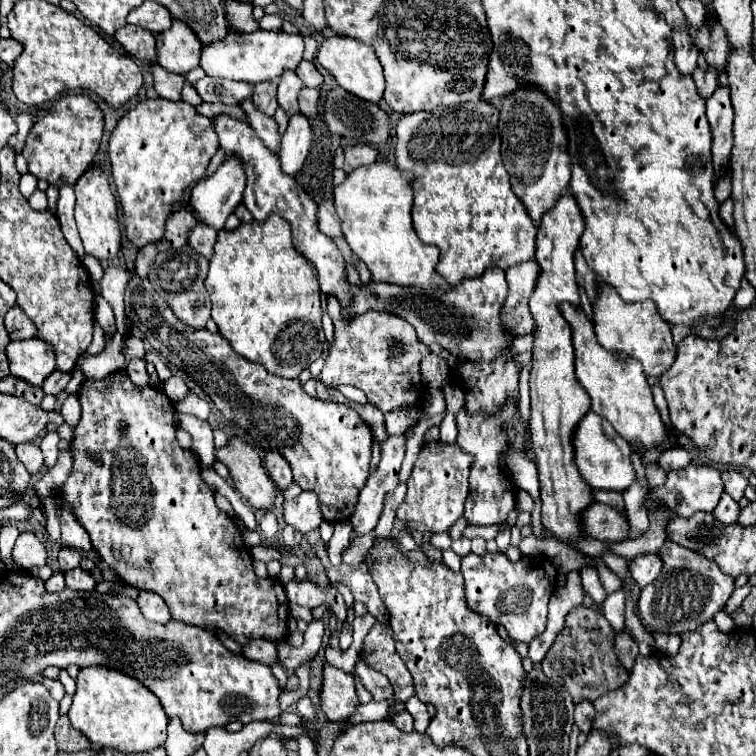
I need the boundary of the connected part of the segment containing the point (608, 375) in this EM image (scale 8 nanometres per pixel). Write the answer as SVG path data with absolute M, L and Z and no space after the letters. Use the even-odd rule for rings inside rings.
M570 302L560 304L560 312L564 320L572 326L572 346L574 346L574 364L576 364L576 378L586 388L586 392L592 398L592 410L608 420L614 430L624 436L628 442L640 442L646 448L652 448L660 444L664 450L674 446L674 442L668 438L668 430L664 428L660 420L660 412L654 406L650 384L646 382L646 374L642 372L640 364L636 360L618 354L608 352L596 344L592 322L586 318L584 310L578 306L572 306Z

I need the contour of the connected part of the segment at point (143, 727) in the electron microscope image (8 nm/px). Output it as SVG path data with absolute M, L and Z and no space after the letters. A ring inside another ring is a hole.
M88 666L80 670L68 718L94 748L116 748L130 754L154 750L166 740L168 718L160 700L140 680L106 666Z

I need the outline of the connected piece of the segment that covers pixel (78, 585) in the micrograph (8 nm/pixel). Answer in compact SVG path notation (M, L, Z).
M74 568L72 572L66 572L64 576L66 576L66 586L70 590L94 590L96 588L94 576L82 568Z

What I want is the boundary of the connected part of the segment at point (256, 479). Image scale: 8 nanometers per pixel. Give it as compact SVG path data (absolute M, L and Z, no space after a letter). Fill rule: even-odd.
M232 436L226 446L216 448L216 458L226 464L234 480L234 490L258 510L272 508L276 486L270 482L258 452L242 438Z

